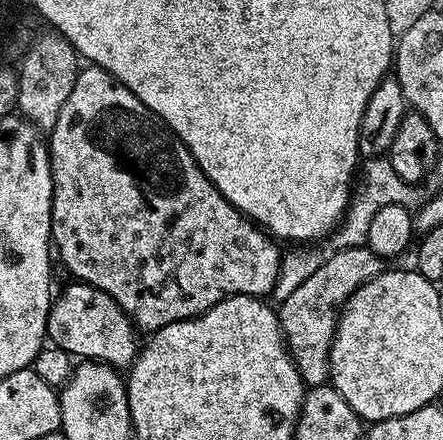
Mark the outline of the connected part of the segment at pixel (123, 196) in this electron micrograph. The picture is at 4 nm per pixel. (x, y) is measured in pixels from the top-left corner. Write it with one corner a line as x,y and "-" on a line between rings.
95,65
85,66
78,71
74,89
71,90
70,97
58,114
57,123
50,130
50,154
52,156
52,243
59,262
60,259
64,262
64,267
72,274
73,280
94,285
102,289
102,293
110,293
110,297
118,301
118,305
132,318
141,332
151,333
174,321
192,319
196,315
206,313
223,299
235,295
268,297
273,294
282,260
282,251
276,248
279,246
273,242
267,231
257,227
251,219
238,209
234,209
234,205
230,205
230,201
226,201
222,193
218,193
218,189
194,161
190,149
186,149
186,145
168,128
168,124
163,123
150,109
146,109
146,105
142,105
142,101
138,101
138,97
134,97
134,93
130,93
130,89
126,89
126,85
119,83
109,71
103,71
101,67

